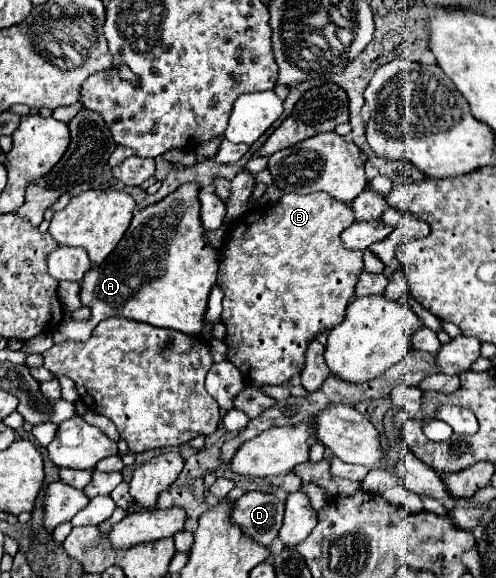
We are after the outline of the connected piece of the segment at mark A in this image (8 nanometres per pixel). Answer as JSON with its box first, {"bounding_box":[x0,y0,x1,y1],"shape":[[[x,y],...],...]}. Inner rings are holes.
{"bounding_box":[54,185,218,343],"shape":[[[182,185],[166,199],[150,205],[134,215],[128,231],[124,233],[118,247],[110,253],[110,257],[102,263],[92,267],[82,283],[80,283],[80,301],[84,307],[90,309],[90,319],[84,321],[62,321],[54,329],[54,343],[62,341],[86,341],[92,329],[108,319],[108,317],[126,317],[132,321],[148,323],[154,327],[176,329],[186,335],[200,335],[202,317],[206,311],[210,289],[216,285],[216,271],[218,271],[218,255],[216,249],[204,243],[204,229],[200,225],[200,203],[198,203],[198,187],[196,185]]]}

